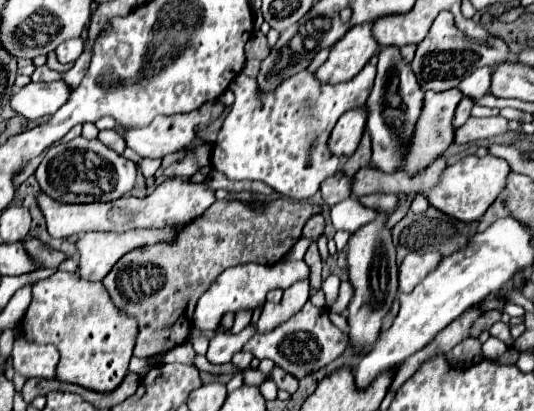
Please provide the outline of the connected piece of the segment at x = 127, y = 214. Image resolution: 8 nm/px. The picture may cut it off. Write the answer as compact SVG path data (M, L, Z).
M166 178L156 190L146 198L134 198L134 196L122 196L118 200L100 204L64 204L52 200L48 194L40 192L36 196L38 208L46 220L48 234L52 238L66 238L72 234L86 234L92 230L132 230L132 228L162 228L162 226L174 226L190 222L198 216L202 216L214 202L214 190L208 184L192 184L182 178Z

